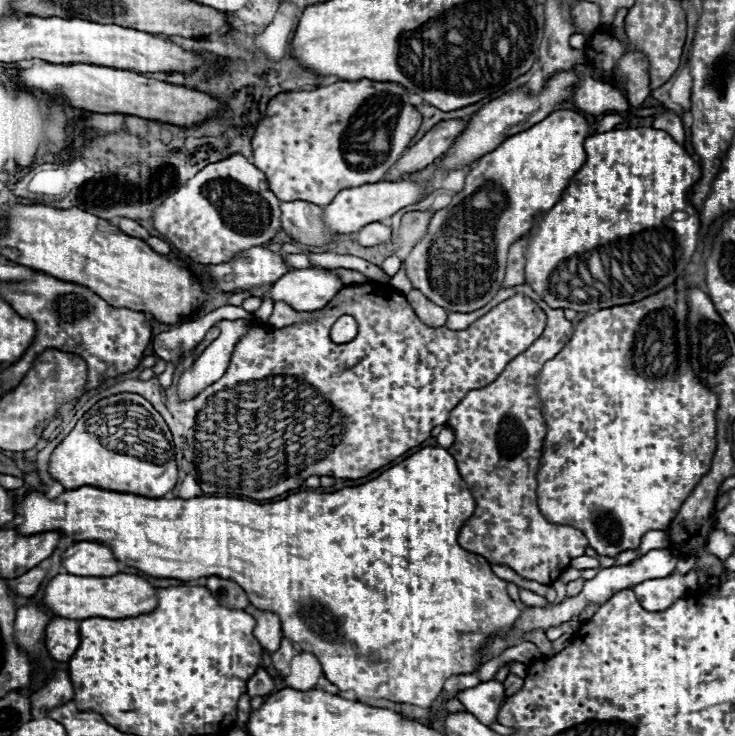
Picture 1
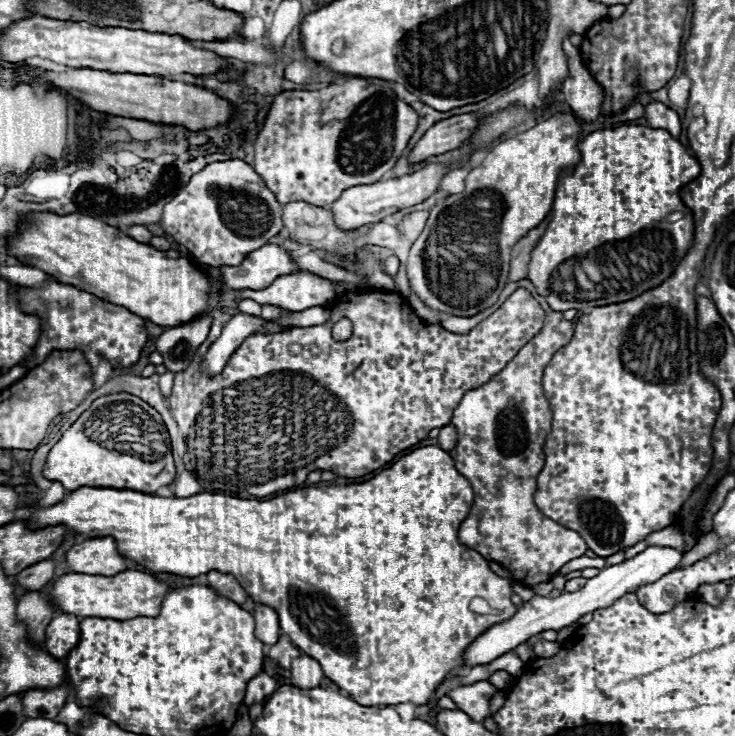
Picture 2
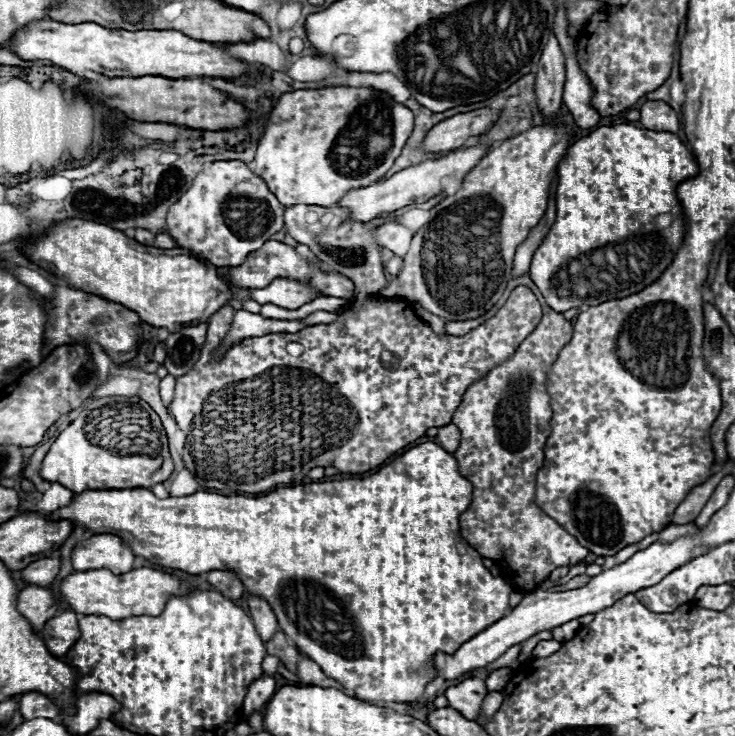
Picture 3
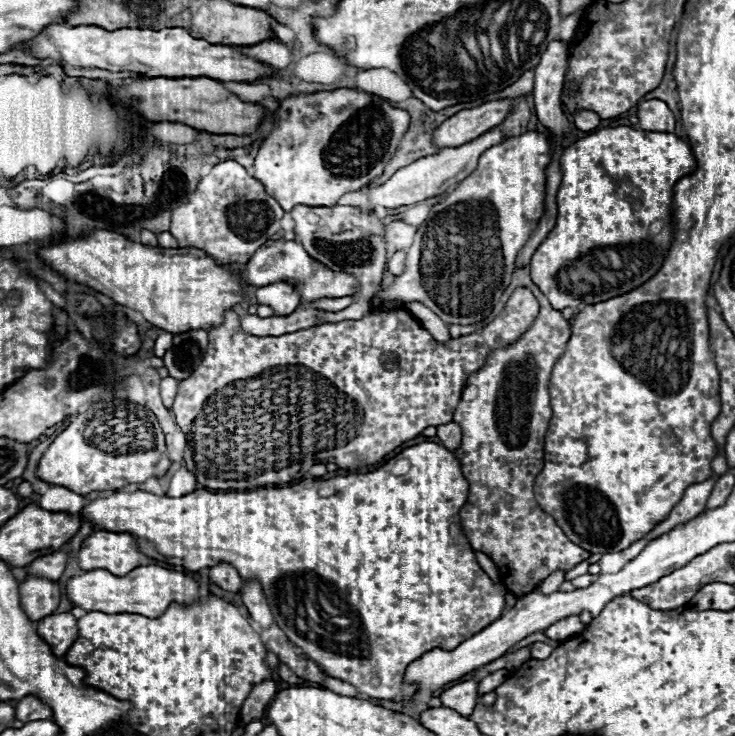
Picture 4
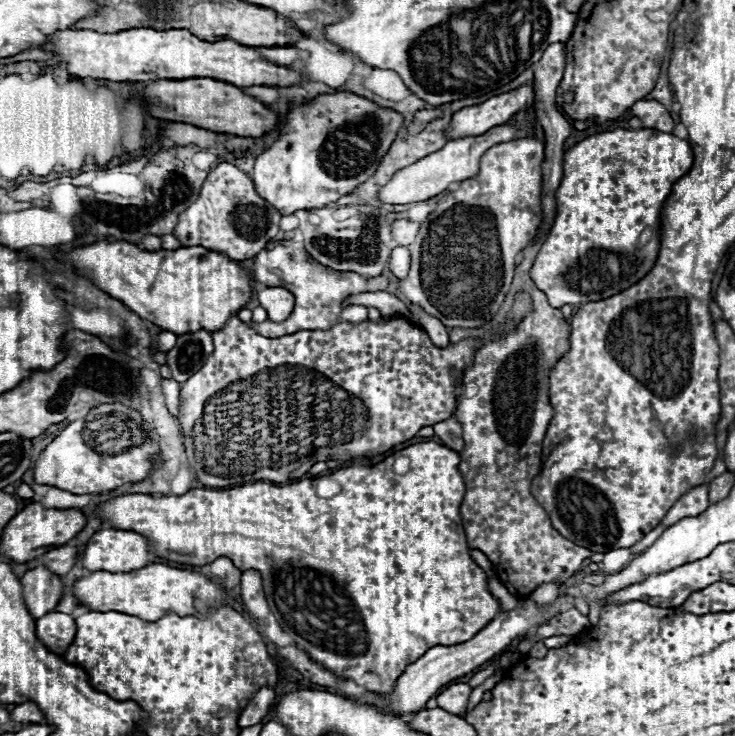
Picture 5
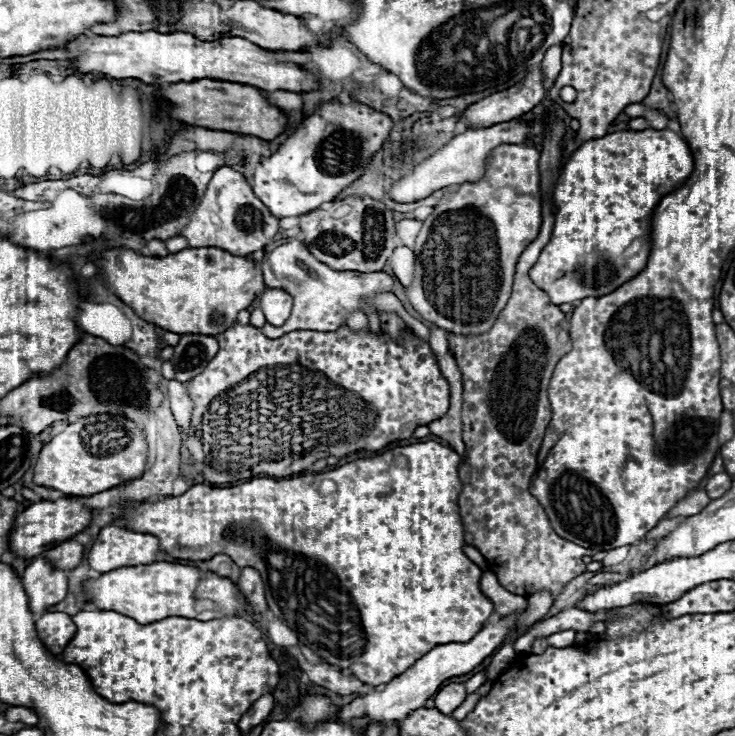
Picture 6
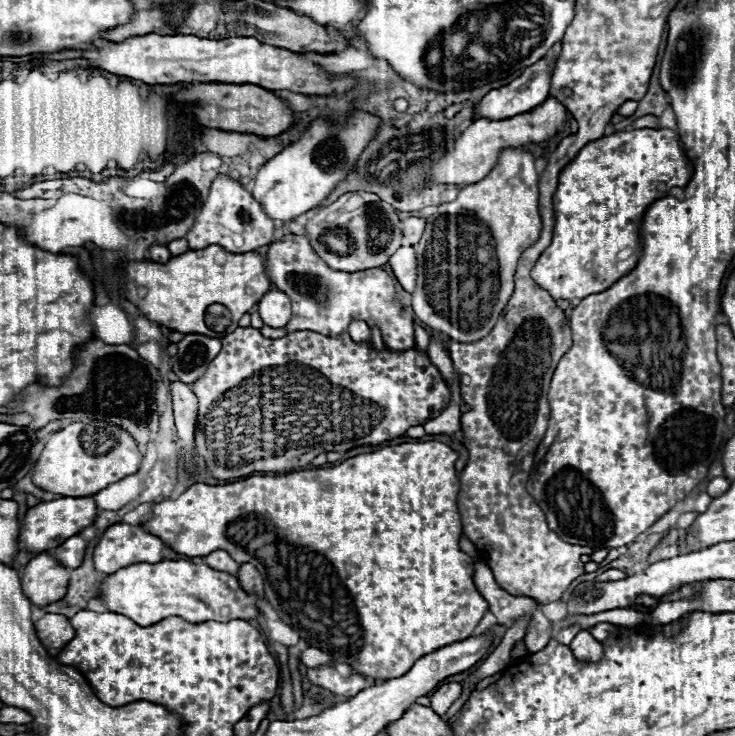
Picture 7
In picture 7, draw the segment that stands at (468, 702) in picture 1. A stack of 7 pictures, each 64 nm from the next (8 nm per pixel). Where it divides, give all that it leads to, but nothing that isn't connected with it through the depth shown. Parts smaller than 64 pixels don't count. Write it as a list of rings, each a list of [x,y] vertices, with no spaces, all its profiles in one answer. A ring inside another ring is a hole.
[[[458,682],[444,684],[444,686],[436,688],[436,692],[432,692],[432,696],[430,696],[430,702],[432,702],[430,708],[436,714],[444,716],[448,712],[448,708],[460,698],[460,694],[462,694],[462,684],[458,684]]]

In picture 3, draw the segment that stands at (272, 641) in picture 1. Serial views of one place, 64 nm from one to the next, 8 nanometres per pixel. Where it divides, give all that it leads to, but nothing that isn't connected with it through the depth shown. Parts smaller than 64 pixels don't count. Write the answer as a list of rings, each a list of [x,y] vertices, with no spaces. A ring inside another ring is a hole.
[[[248,596],[248,604],[250,604],[250,616],[256,624],[256,632],[260,634],[260,638],[264,642],[268,642],[276,630],[278,630],[278,622],[276,622],[276,616],[272,612],[272,608],[258,596]]]

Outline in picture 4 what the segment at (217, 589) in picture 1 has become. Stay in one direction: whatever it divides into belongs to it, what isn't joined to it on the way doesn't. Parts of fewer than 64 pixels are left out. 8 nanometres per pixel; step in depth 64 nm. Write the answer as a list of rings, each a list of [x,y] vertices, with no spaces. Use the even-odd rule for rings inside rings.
[[[224,562],[210,568],[210,580],[212,580],[212,584],[216,584],[222,590],[228,590],[228,592],[240,592],[242,586],[244,586],[236,568],[232,568],[230,564],[224,564]]]

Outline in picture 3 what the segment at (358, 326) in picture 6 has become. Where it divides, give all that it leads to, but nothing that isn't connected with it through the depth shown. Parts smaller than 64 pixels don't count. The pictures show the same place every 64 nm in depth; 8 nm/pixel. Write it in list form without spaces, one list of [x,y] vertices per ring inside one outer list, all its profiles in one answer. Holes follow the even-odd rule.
[[[294,204],[286,208],[284,222],[288,234],[298,242],[306,244],[322,262],[326,262],[332,270],[352,278],[356,284],[356,294],[352,296],[352,306],[362,304],[368,296],[378,294],[382,288],[388,286],[384,276],[384,262],[378,250],[378,244],[372,238],[374,226],[370,222],[346,222],[344,208],[324,208],[324,206],[308,206],[308,204]],[[316,310],[312,314],[308,314],[304,318],[306,324],[328,324],[328,320],[336,320],[334,312],[324,312],[324,310]]]

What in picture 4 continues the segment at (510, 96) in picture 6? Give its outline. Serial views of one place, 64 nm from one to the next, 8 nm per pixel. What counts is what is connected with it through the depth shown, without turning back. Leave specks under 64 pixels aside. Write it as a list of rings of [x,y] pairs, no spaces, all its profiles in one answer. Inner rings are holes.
[[[512,100],[486,102],[478,108],[460,110],[452,118],[444,120],[432,134],[432,144],[436,148],[454,148],[482,136],[484,132],[498,126],[512,110]]]

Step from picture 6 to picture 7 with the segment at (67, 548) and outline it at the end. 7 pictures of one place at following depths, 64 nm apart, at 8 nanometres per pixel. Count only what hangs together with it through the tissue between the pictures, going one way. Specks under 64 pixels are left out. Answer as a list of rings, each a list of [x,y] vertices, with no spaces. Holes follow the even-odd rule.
[[[72,536],[64,544],[60,544],[60,548],[54,550],[54,558],[66,568],[78,568],[84,560],[84,550],[86,542],[80,536]]]

